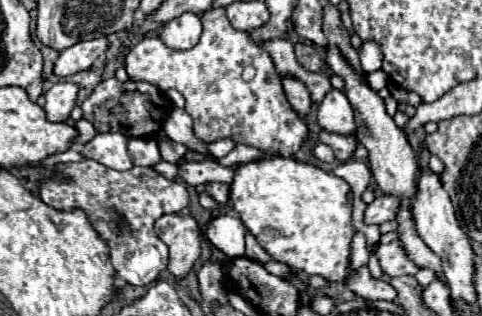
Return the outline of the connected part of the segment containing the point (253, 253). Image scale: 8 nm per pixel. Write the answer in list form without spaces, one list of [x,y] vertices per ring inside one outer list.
[[[246,233],[246,253],[244,253],[248,259],[252,261],[258,261],[258,263],[268,263],[272,261],[272,257],[258,245],[258,241],[254,239],[252,233]]]

